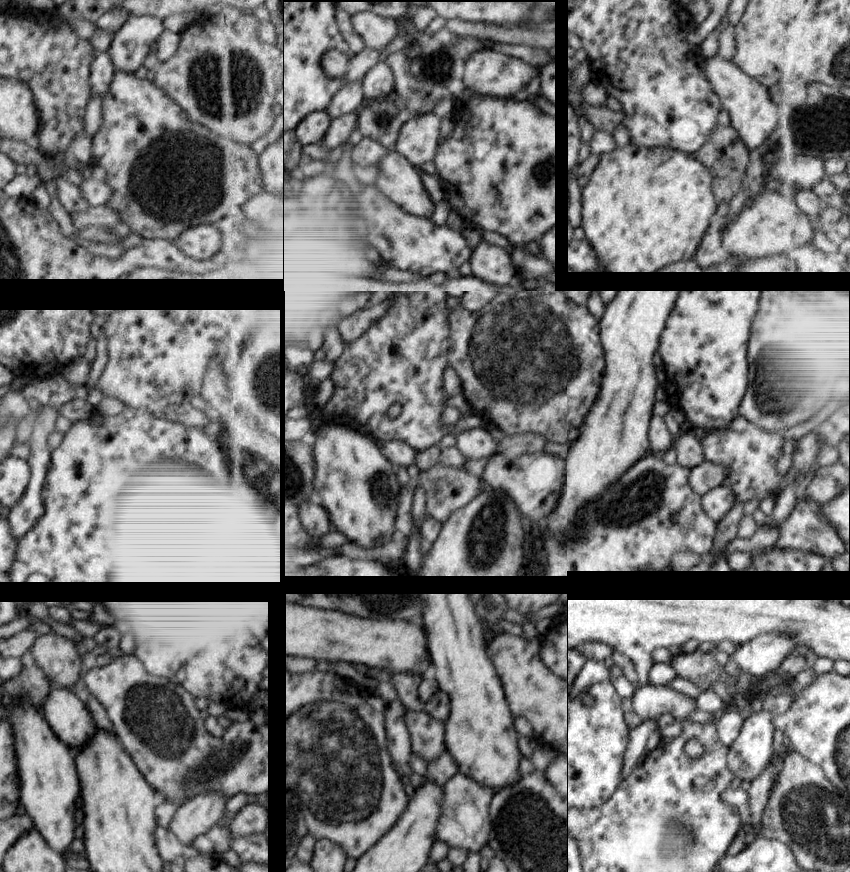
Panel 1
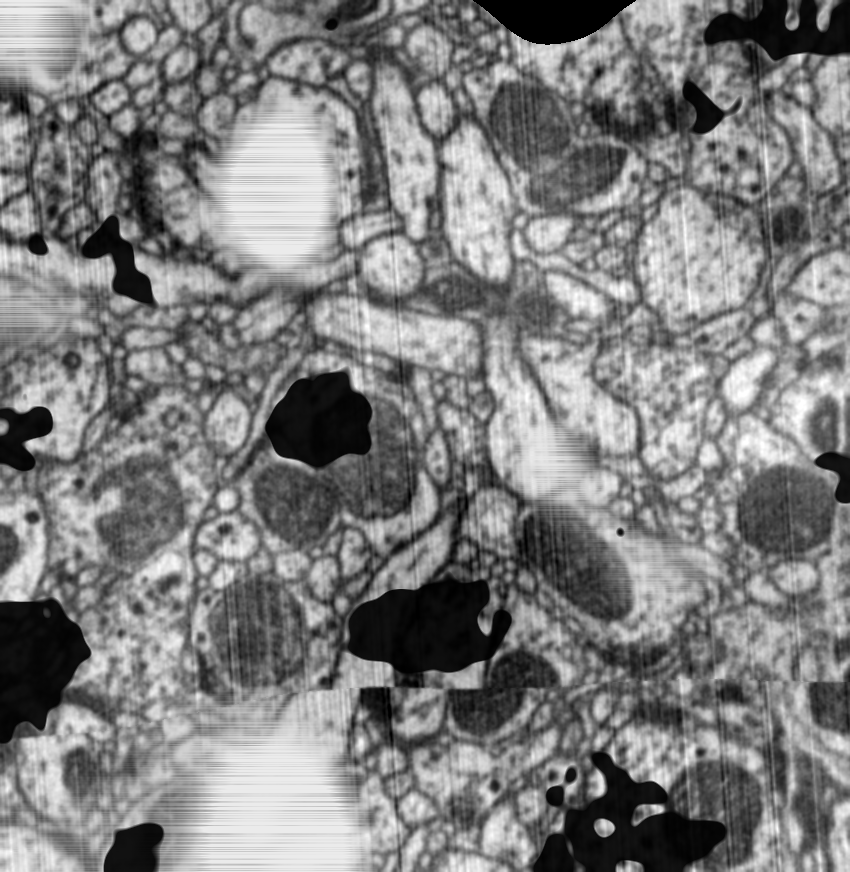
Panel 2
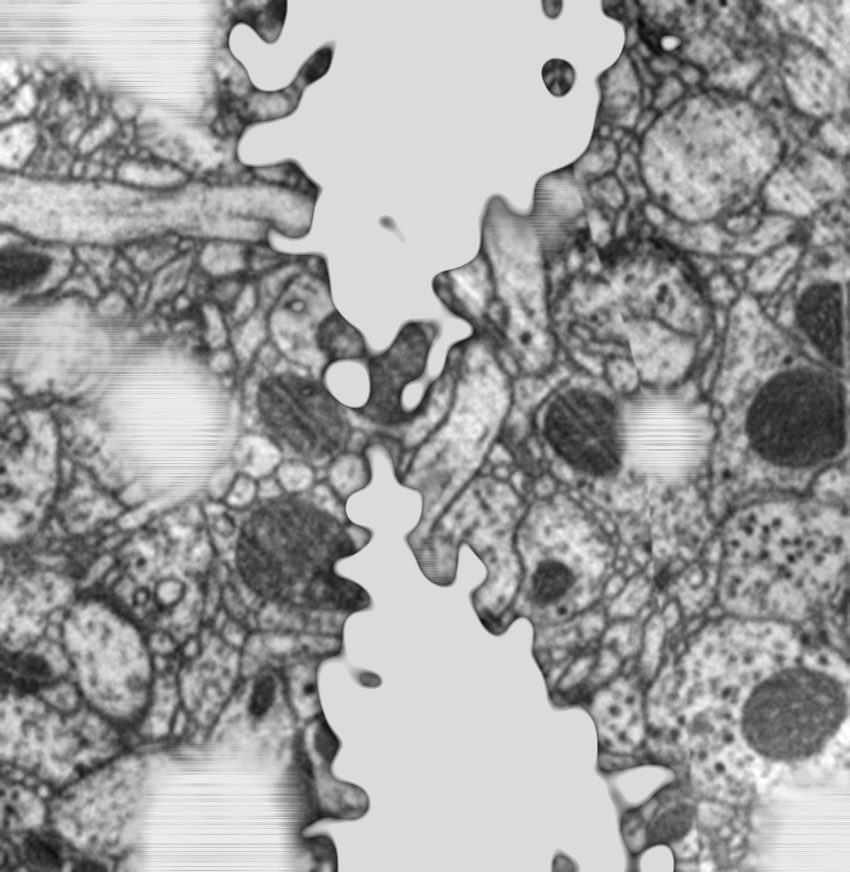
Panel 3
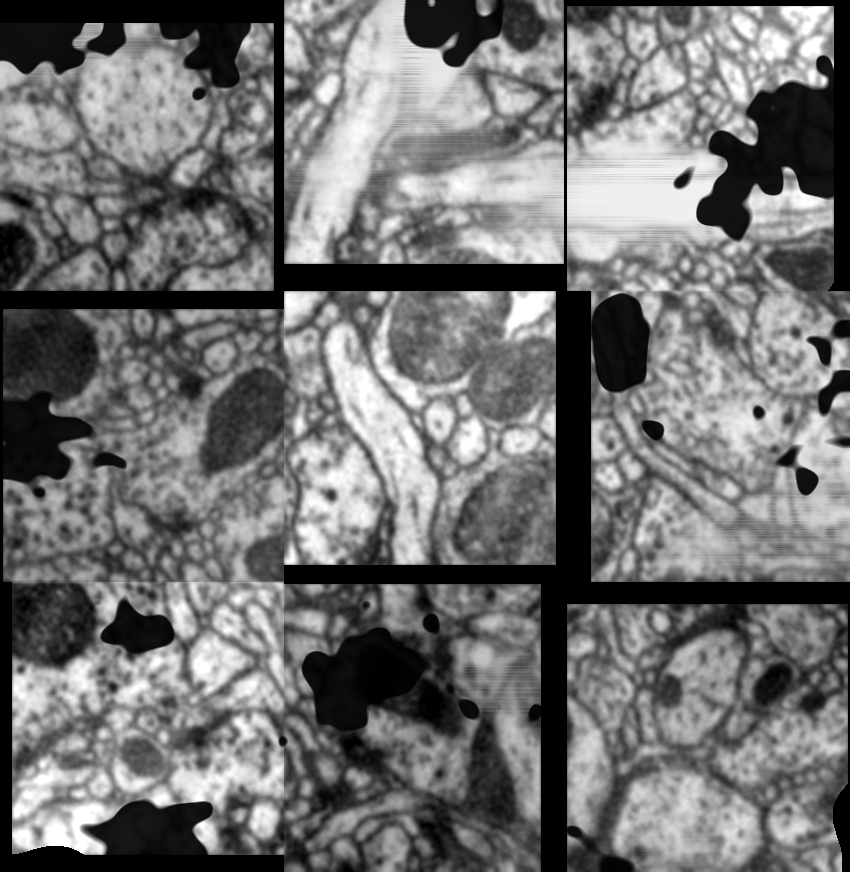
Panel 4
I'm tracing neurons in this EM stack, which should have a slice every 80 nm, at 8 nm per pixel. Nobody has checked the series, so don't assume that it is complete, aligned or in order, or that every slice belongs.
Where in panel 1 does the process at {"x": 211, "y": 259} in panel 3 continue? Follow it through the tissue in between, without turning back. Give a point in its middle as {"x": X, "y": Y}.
{"x": 762, "y": 656}

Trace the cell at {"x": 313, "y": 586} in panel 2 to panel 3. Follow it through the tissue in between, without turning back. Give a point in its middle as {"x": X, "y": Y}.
{"x": 345, "y": 478}

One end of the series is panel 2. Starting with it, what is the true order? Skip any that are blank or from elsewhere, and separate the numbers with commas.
2, 1, 4, 3

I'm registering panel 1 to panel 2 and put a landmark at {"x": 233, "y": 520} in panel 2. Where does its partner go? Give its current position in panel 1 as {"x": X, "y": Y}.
{"x": 762, "y": 848}

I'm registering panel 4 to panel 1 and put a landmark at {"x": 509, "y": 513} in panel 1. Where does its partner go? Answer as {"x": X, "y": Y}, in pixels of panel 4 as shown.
{"x": 517, "y": 698}

